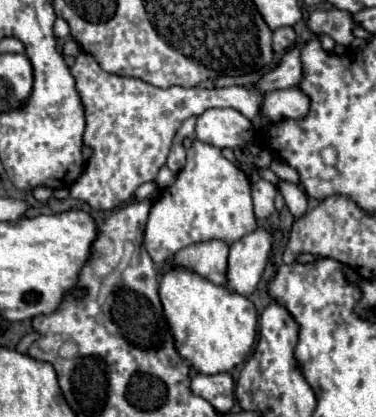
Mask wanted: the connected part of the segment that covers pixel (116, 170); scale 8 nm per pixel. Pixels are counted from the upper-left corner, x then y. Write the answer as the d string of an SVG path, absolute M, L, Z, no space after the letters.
M80 53L76 57L72 75L76 77L76 89L86 109L88 125L84 131L84 145L92 147L94 153L86 163L82 177L72 185L70 197L86 201L98 211L112 211L114 207L130 201L138 185L156 179L158 169L166 165L172 137L184 119L200 117L212 107L232 107L244 113L258 131L270 125L270 119L266 119L260 111L264 95L256 87L160 89L140 79L106 73L88 53Z

